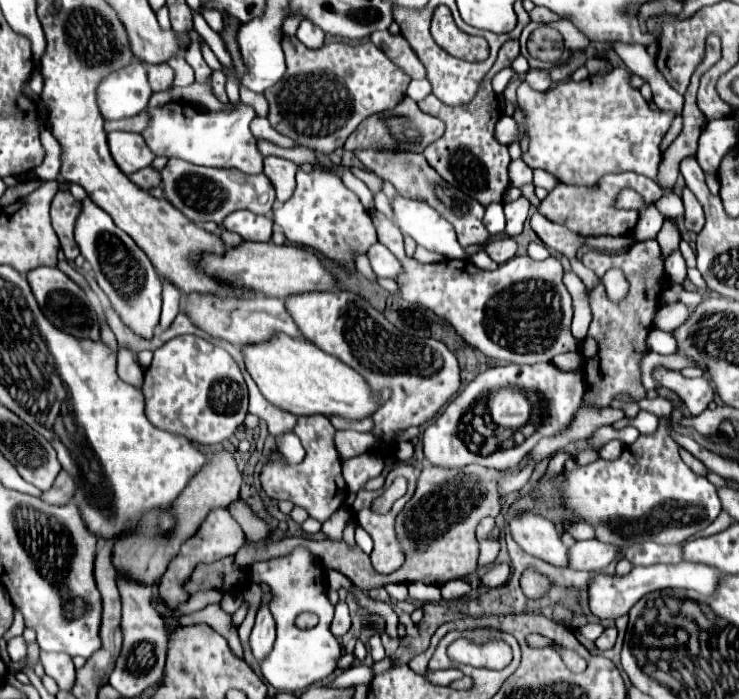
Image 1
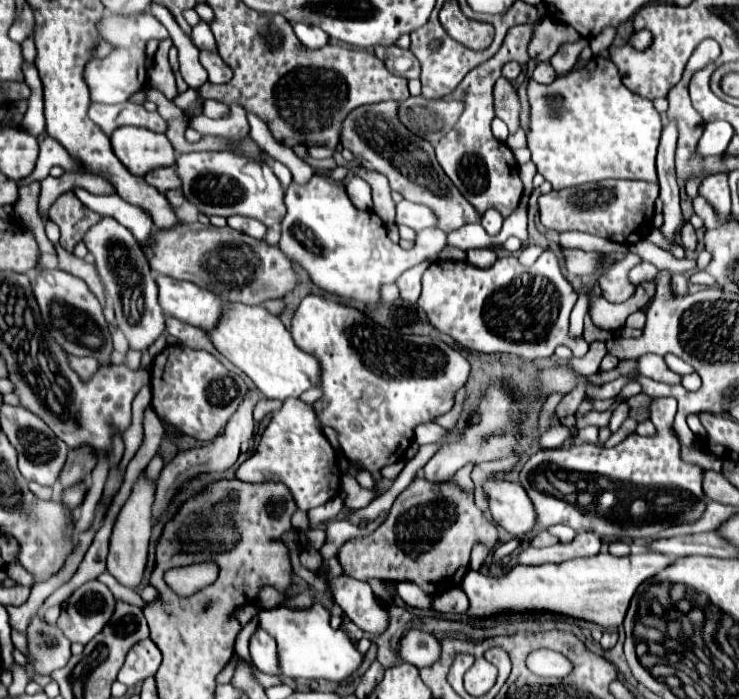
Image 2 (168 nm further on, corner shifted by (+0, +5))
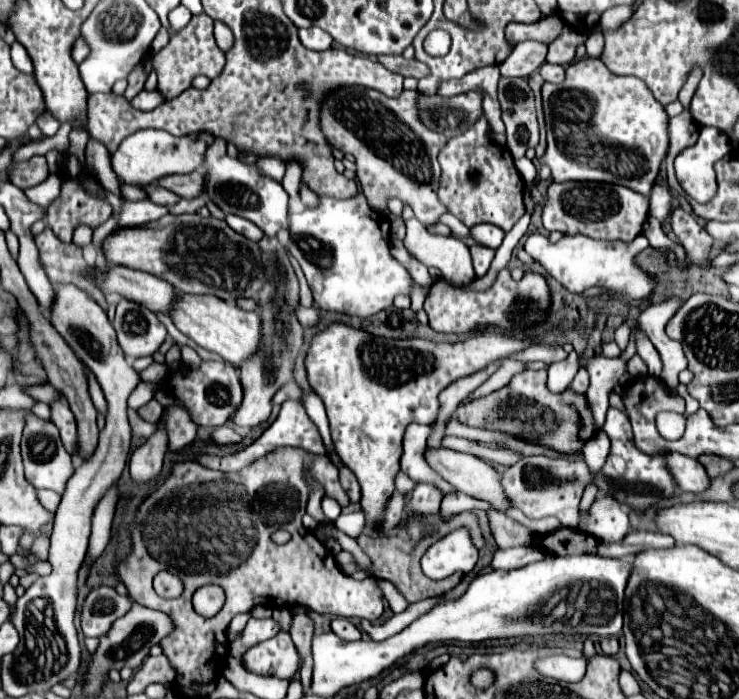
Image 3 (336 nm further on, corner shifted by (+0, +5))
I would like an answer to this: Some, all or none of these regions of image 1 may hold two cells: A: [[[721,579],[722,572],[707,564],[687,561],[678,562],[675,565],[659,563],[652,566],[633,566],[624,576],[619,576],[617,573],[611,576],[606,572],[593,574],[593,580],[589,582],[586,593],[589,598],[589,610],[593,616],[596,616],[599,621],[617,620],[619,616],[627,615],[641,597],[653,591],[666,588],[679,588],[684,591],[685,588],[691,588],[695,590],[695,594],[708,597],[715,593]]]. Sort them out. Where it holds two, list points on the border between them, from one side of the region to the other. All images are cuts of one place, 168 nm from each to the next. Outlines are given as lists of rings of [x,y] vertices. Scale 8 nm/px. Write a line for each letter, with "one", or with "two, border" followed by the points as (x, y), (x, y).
A: one

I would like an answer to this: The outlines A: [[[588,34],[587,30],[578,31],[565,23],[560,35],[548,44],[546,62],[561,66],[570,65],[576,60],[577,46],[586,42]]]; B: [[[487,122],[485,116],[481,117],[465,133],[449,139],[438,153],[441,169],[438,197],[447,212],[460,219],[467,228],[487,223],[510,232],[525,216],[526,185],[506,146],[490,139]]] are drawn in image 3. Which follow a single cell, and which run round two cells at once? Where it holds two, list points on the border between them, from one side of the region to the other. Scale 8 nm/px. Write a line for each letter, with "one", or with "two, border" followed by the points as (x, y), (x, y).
A: one
B: one

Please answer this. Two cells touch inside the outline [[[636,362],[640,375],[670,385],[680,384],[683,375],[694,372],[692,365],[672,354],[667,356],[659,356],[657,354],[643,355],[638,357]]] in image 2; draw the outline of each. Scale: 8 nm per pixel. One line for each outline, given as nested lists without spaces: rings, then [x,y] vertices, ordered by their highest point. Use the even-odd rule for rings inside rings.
[[[648,354],[636,359],[638,364],[638,373],[645,377],[650,377],[652,380],[663,382],[670,385],[677,385],[683,379],[682,375],[678,375],[671,371],[665,364],[664,356],[657,354]]]
[[[668,354],[667,356],[664,356],[664,359],[667,367],[669,367],[671,371],[674,371],[674,373],[677,373],[678,375],[683,376],[694,372],[692,365],[689,365],[689,363],[683,359],[680,359],[680,357],[677,357],[676,355]]]

